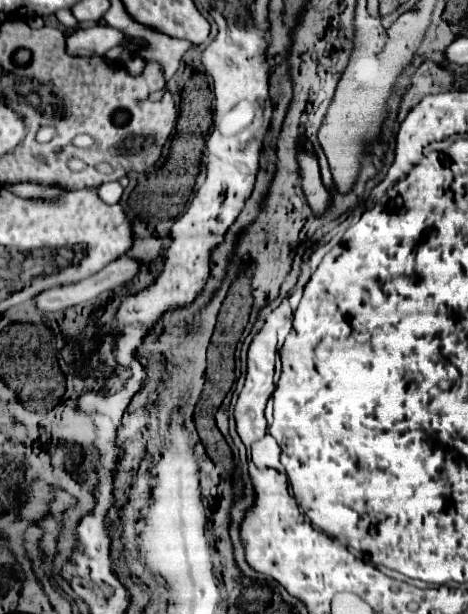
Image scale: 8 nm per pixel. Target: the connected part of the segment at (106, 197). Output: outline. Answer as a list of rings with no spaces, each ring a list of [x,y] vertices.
[[[112,181],[112,183],[102,183],[98,187],[98,197],[102,197],[102,201],[106,201],[108,205],[114,205],[114,203],[120,203],[122,199],[122,185],[118,181]]]

